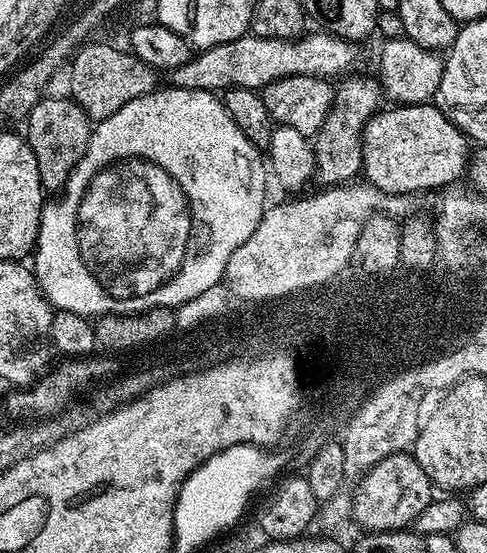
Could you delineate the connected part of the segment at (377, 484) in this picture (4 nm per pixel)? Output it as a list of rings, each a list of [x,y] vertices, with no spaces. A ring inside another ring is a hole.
[[[408,452],[390,454],[365,470],[350,497],[350,518],[364,532],[402,530],[411,527],[434,499],[432,481],[422,472],[415,456]]]

